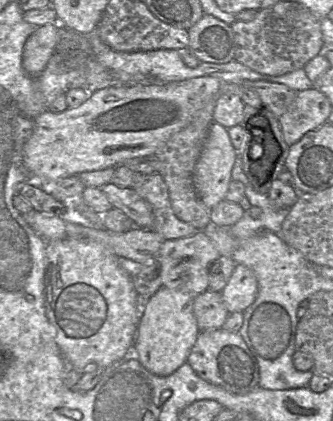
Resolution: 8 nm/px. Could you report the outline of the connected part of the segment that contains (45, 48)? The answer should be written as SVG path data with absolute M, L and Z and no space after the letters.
M50 23L40 27L28 37L23 48L22 66L31 75L39 75L55 52L59 23Z

